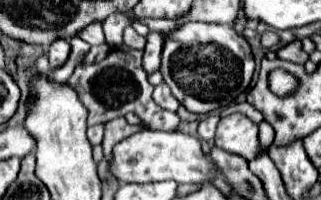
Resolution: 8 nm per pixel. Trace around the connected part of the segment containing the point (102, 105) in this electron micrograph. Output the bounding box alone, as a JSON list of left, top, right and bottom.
[67,46,179,130]

